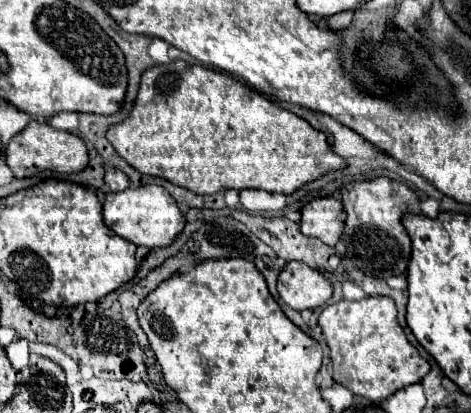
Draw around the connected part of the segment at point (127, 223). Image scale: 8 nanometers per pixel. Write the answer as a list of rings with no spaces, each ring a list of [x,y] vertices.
[[[152,184],[126,188],[124,192],[108,192],[102,204],[102,214],[108,228],[112,228],[118,236],[130,240],[136,246],[146,248],[168,246],[176,238],[176,234],[184,228],[184,214],[176,206],[174,198],[162,186]]]

